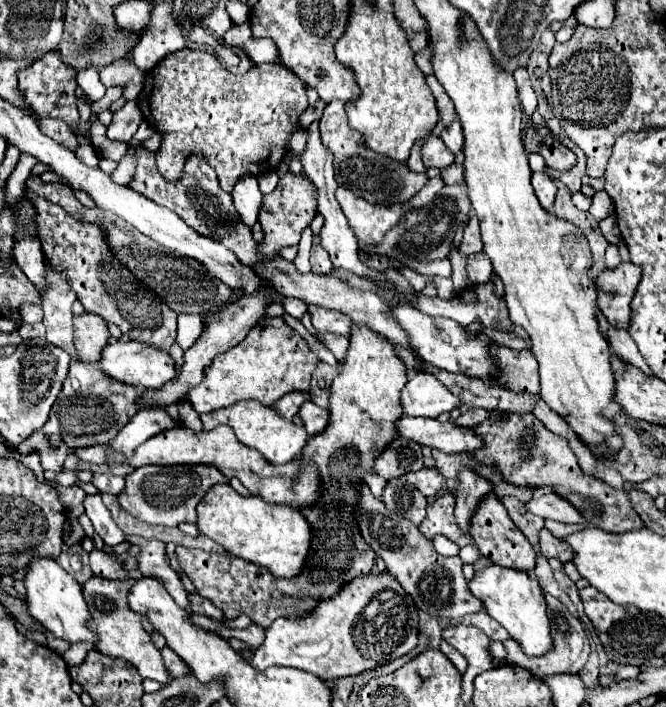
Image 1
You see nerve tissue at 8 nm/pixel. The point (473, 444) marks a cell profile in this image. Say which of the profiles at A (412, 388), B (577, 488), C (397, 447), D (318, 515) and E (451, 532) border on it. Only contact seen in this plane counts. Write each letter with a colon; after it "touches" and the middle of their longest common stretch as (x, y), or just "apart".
A: touches (420, 416)
B: touches (481, 437)
C: touches (412, 440)
D: touches (396, 424)
E: apart

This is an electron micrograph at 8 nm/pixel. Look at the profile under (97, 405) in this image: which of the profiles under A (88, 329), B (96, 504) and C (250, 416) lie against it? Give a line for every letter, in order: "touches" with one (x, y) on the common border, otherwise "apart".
A: touches (87, 361)
B: apart
C: apart

